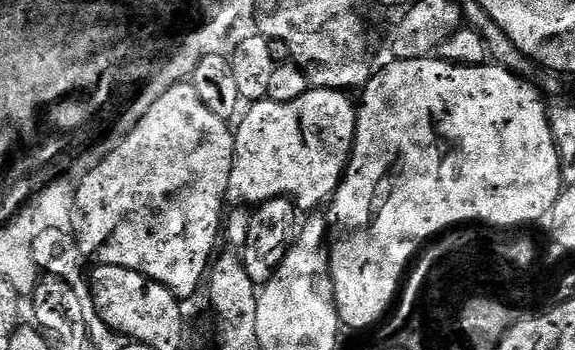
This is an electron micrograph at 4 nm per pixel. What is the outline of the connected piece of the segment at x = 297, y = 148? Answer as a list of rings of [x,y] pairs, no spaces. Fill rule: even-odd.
[[[315,87],[309,89],[302,96],[294,101],[284,101],[277,103],[276,101],[265,98],[261,102],[251,102],[246,108],[244,114],[237,120],[236,130],[234,131],[234,160],[232,161],[232,177],[228,177],[228,193],[227,200],[234,205],[257,205],[259,203],[267,203],[269,199],[285,197],[294,202],[299,212],[310,213],[327,201],[334,198],[334,192],[338,190],[338,186],[342,183],[342,177],[346,173],[346,167],[351,163],[354,155],[354,134],[358,128],[358,109],[355,100],[350,100],[351,96],[345,91],[329,91],[323,87]]]

